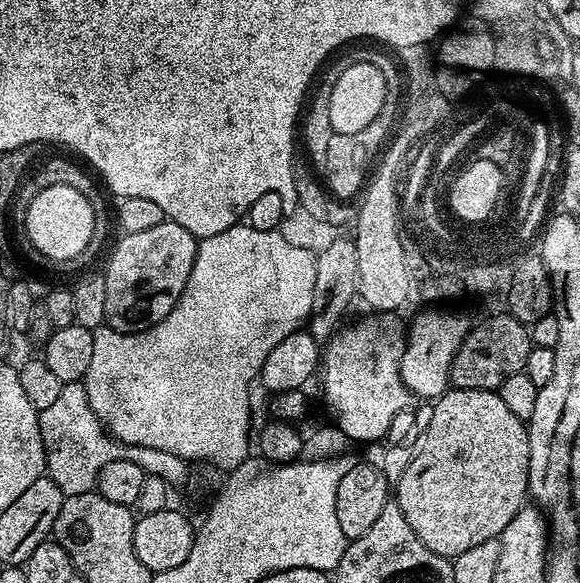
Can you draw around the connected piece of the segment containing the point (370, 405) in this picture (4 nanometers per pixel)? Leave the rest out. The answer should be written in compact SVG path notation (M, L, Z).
M367 313L356 323L348 322L326 340L321 355L323 399L331 414L330 422L359 445L385 438L395 418L402 411L410 412L417 403L401 377L407 331L399 317L395 313Z

